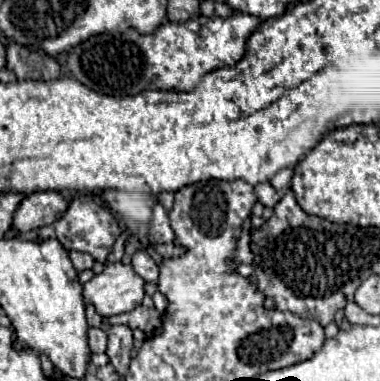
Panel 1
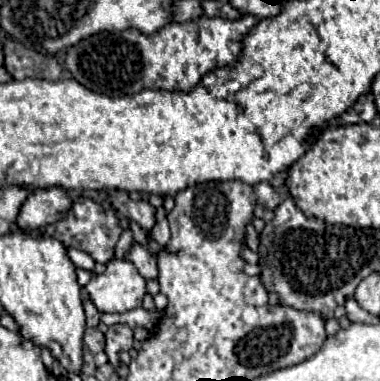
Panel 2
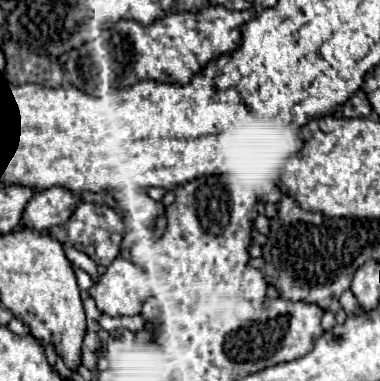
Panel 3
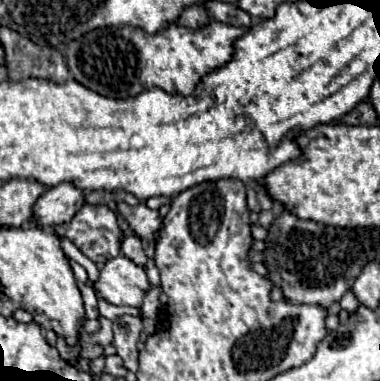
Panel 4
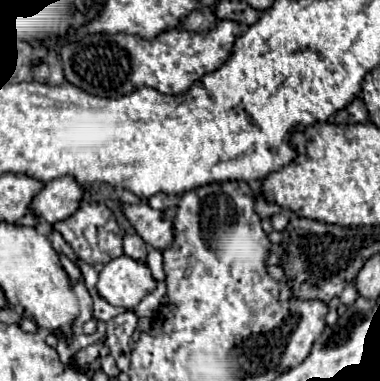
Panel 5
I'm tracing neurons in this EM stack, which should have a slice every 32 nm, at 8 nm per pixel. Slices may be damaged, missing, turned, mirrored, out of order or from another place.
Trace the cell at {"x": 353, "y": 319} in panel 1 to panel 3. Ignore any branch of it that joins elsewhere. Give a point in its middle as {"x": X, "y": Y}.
{"x": 348, "y": 301}

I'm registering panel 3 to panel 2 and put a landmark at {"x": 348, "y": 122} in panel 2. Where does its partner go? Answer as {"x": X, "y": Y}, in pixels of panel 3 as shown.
{"x": 346, "y": 116}

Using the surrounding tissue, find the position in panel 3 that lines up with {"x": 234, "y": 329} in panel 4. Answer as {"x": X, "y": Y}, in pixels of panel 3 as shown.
{"x": 226, "y": 322}

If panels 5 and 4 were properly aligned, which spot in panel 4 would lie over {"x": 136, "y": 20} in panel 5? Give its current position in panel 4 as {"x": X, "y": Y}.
{"x": 140, "y": 13}

